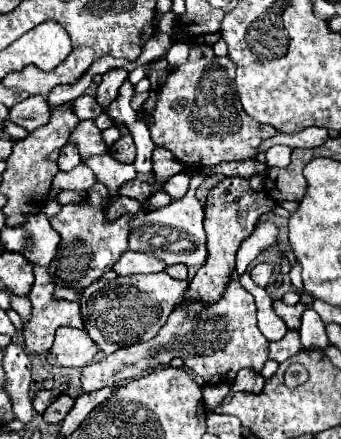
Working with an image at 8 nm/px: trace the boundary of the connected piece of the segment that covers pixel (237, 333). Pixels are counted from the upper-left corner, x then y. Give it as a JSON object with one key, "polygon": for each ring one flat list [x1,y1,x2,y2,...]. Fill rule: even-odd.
{"polygon":[[228,281,224,295,216,303,202,305,200,301,188,301,178,305,154,339,124,347,100,361,92,361,92,365,82,369,80,381,82,389,90,393,102,387,112,387,126,379,136,379,144,375,146,369,168,365,174,357,180,357,184,365,200,375,206,383,232,385,240,369,248,367,256,373,262,371,264,363,268,361,268,345,268,339,256,325,254,297,246,295,240,281]]}

